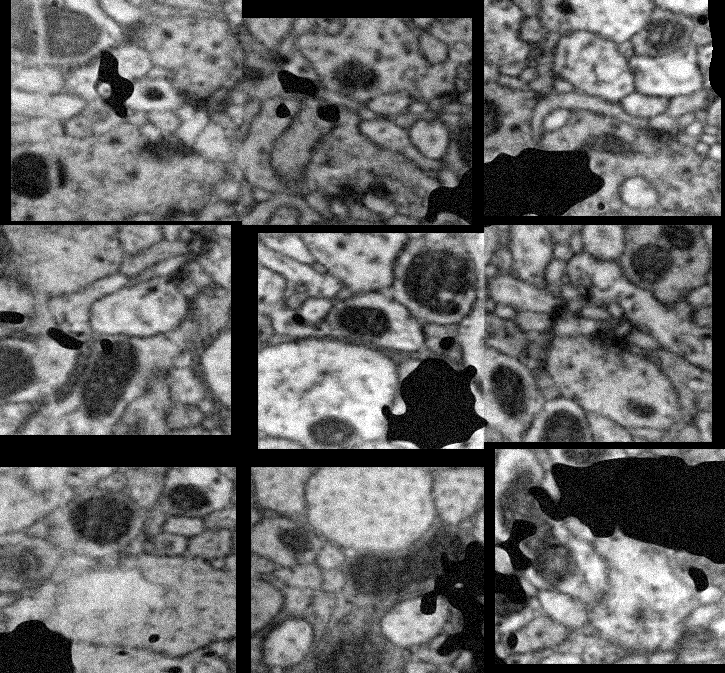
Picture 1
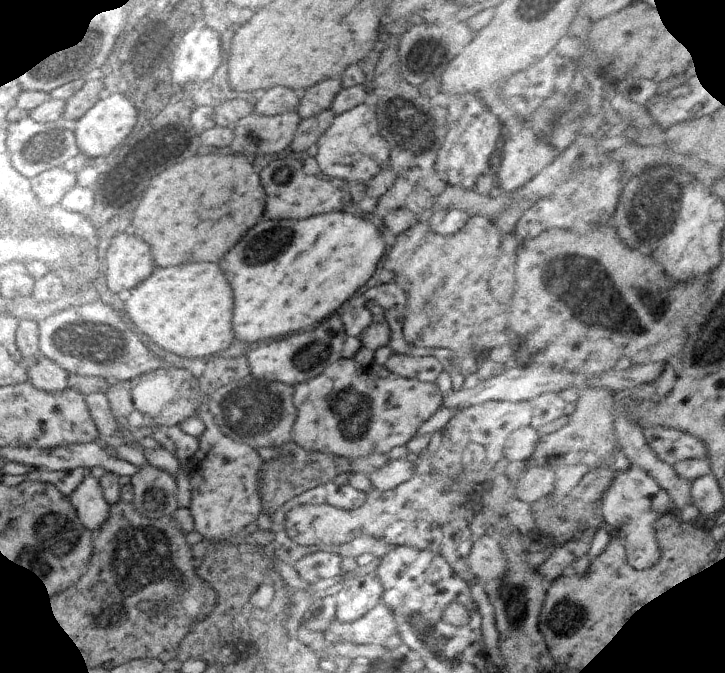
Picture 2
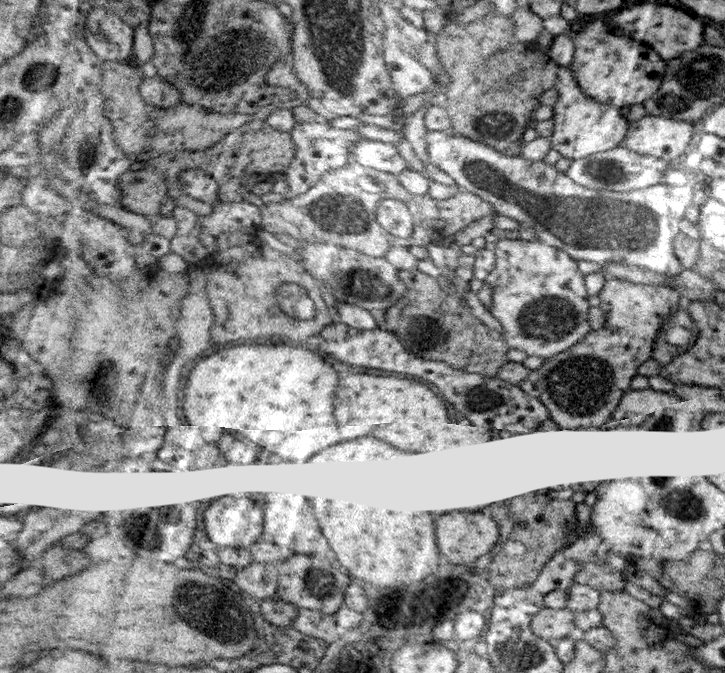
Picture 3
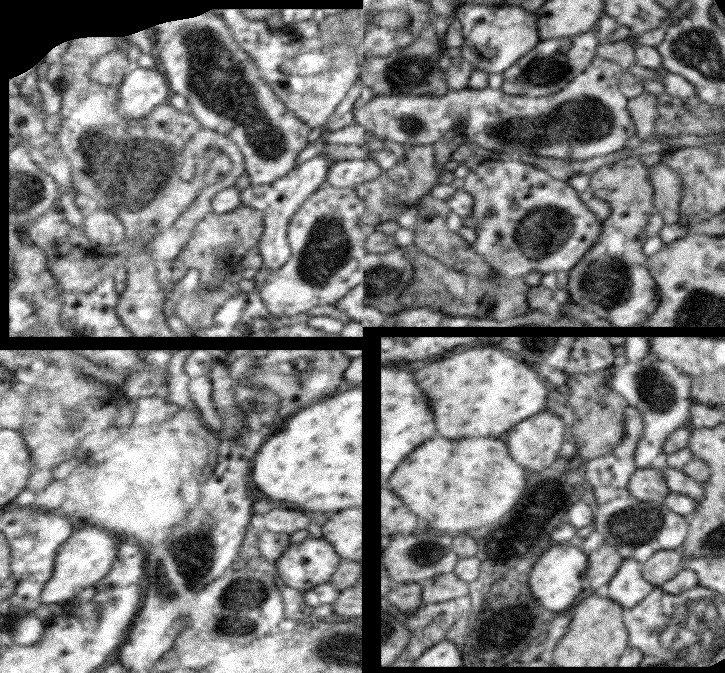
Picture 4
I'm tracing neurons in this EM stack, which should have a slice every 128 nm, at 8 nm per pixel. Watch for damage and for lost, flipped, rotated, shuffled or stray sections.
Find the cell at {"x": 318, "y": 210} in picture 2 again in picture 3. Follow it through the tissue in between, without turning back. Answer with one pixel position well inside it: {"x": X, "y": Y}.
{"x": 291, "y": 519}

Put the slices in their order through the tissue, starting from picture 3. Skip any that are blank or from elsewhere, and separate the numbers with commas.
3, 4, 1, 2

